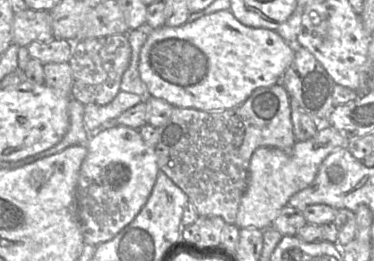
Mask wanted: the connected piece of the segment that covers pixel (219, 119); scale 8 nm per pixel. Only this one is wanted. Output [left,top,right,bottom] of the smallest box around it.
[154,83,296,224]

